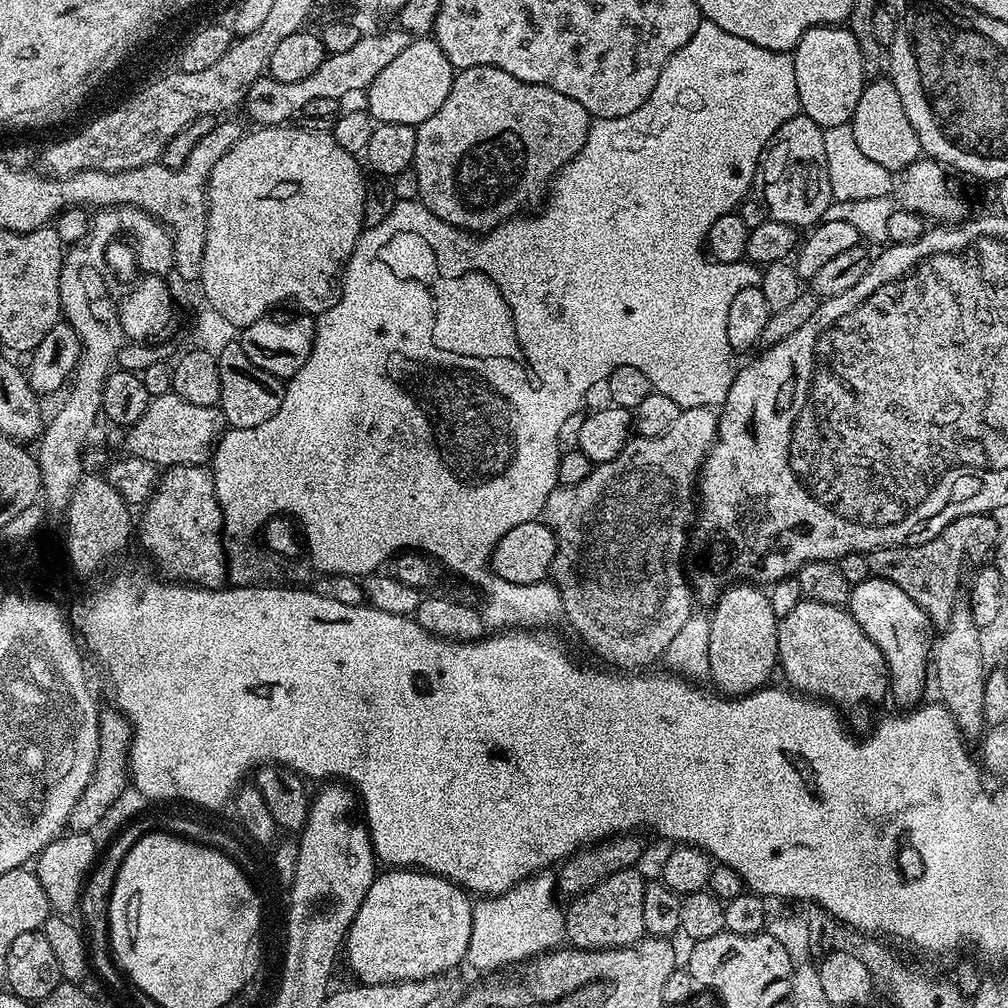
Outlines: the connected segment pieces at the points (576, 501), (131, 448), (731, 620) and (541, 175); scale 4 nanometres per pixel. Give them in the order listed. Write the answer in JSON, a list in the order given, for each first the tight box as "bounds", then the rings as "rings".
[{"bounds":[542,408,717,670],"rings":[[[682,408],[670,430],[666,430],[660,436],[633,435],[622,450],[622,454],[618,454],[618,458],[610,458],[610,462],[595,465],[592,472],[586,474],[586,478],[582,478],[582,482],[557,486],[550,494],[550,498],[546,498],[542,520],[556,539],[556,557],[552,563],[550,576],[553,581],[556,579],[554,588],[564,607],[563,619],[568,619],[569,626],[608,663],[605,665],[615,666],[620,670],[640,670],[645,666],[655,665],[652,663],[663,657],[670,642],[674,642],[678,630],[682,630],[682,626],[686,626],[686,622],[694,615],[692,608],[694,593],[686,572],[684,576],[684,547],[688,544],[688,523],[691,520],[693,523],[694,520],[694,493],[698,488],[698,473],[704,459],[708,457],[708,451],[716,442],[717,419],[717,413],[711,408]]]},{"bounds":[124,392,226,470],"rings":[[[176,392],[153,396],[146,414],[127,429],[124,440],[127,455],[146,458],[146,462],[167,470],[174,466],[204,466],[216,452],[216,444],[226,431],[224,413],[217,406],[193,406]]]},{"bounds":[709,582,779,696],"rings":[[[738,582],[728,587],[725,587],[723,592],[716,598],[713,603],[714,610],[710,612],[709,620],[710,624],[710,641],[709,641],[709,661],[710,661],[710,670],[709,670],[709,679],[713,680],[716,684],[715,689],[722,693],[723,695],[734,696],[744,696],[746,693],[756,692],[758,689],[765,687],[771,680],[769,680],[774,672],[776,672],[779,656],[777,654],[777,626],[779,624],[779,619],[774,614],[774,610],[770,607],[769,598],[767,593],[757,585],[754,585],[750,582]]]},{"bounds":[411,66,590,234],"rings":[[[494,66],[459,69],[453,75],[446,102],[426,122],[416,125],[411,169],[417,174],[419,201],[450,226],[473,234],[491,232],[507,220],[519,217],[527,204],[545,195],[556,173],[582,150],[589,123],[590,117],[582,102],[574,102],[574,98],[550,90],[550,86],[522,82],[514,74],[506,74],[506,70]]]}]

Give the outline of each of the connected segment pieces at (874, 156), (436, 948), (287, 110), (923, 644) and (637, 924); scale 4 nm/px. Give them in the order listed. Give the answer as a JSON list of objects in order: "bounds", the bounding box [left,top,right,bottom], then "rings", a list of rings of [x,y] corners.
[{"bounds":[850,78,921,174],"rings":[[[874,78],[865,85],[850,123],[860,151],[893,174],[904,171],[913,161],[921,157],[918,134],[910,125],[905,110],[902,109],[902,100],[891,79]]]},{"bounds":[342,870,473,984],"rings":[[[384,870],[366,890],[362,906],[348,927],[342,945],[348,955],[348,968],[360,984],[396,984],[407,980],[431,980],[448,974],[451,968],[465,963],[466,946],[470,946],[473,897],[446,878],[423,870]]]},{"bounds":[246,30,410,126],"rings":[[[403,30],[396,32],[380,32],[377,36],[361,35],[358,42],[354,42],[351,50],[342,54],[325,55],[322,66],[310,74],[310,78],[302,78],[302,82],[278,82],[273,76],[263,75],[250,86],[246,97],[248,116],[256,126],[284,126],[289,123],[291,116],[299,117],[308,109],[314,98],[334,98],[343,101],[343,96],[352,96],[355,92],[363,93],[406,50],[410,37]]]},{"bounds":[846,575,930,706],"rings":[[[871,575],[866,582],[852,585],[846,607],[854,622],[866,630],[866,638],[870,638],[886,658],[891,699],[896,699],[900,704],[908,704],[904,706],[919,705],[922,700],[920,695],[924,692],[924,675],[930,672],[930,621],[922,606],[898,590],[894,582]]]},{"bounds":[564,867,645,948],"rings":[[[635,867],[623,868],[614,874],[610,874],[602,882],[598,882],[588,892],[575,897],[572,905],[567,905],[564,914],[564,934],[567,943],[573,948],[627,948],[629,944],[635,944],[645,935],[642,922],[642,894],[644,893],[645,877],[636,873]]]}]

